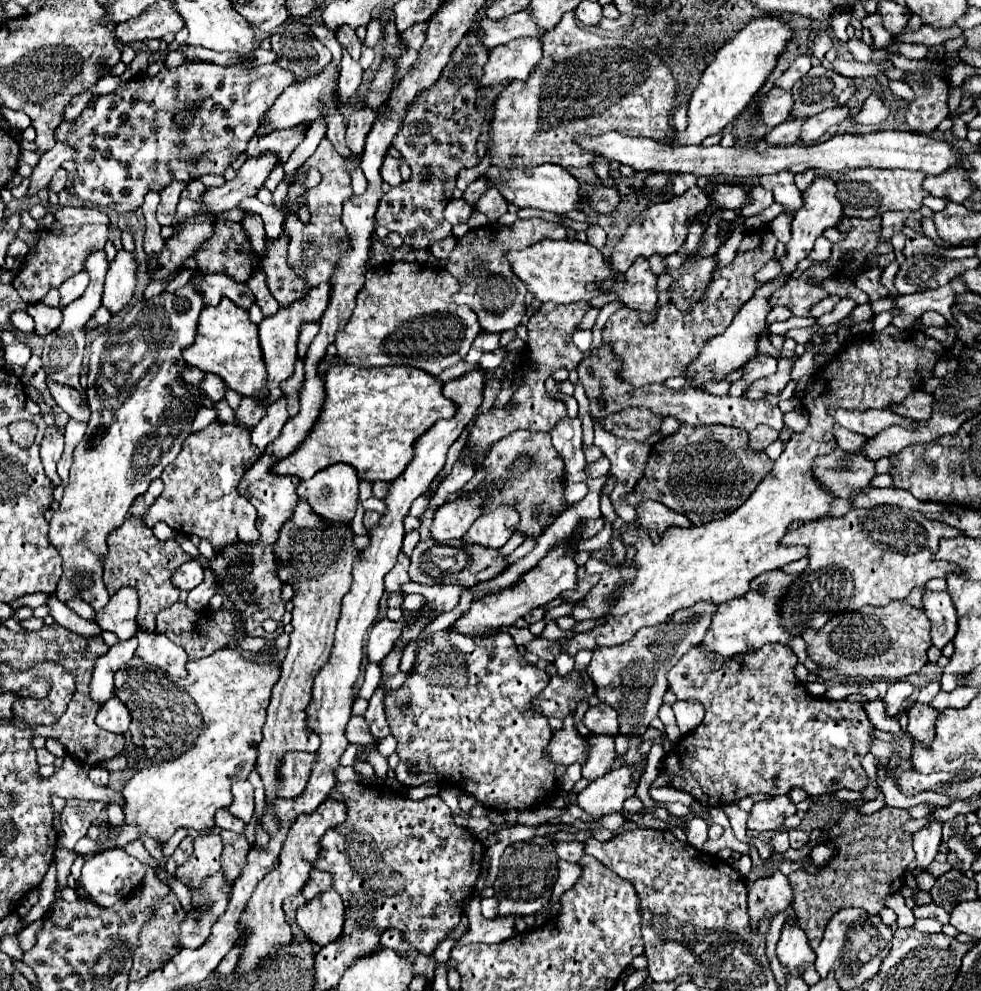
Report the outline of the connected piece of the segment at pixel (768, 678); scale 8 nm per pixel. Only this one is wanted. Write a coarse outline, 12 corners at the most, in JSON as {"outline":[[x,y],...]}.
{"outline":[[784,644],[666,674],[706,716],[650,788],[862,792],[874,726]]}

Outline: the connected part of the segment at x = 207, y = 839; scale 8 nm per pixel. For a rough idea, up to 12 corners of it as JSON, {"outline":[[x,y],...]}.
{"outline":[[196,836],[194,854],[178,866],[176,878],[198,888],[220,870],[222,838]]}

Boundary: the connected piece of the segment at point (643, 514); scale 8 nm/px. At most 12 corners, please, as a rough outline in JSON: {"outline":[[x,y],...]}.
{"outline":[[654,500],[638,504],[642,528],[662,534],[670,526],[692,526],[686,516]]}

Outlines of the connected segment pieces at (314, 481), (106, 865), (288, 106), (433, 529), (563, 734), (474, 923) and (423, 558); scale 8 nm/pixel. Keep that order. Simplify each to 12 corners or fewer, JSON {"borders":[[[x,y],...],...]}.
{"borders":[[[330,466],[298,486],[300,500],[330,522],[352,522],[358,476]],[[124,850],[84,862],[76,892],[108,908],[142,882],[146,868]],[[330,64],[294,82],[264,114],[256,136],[312,122],[326,114],[326,138],[340,156],[352,152],[332,90]],[[480,494],[448,502],[434,514],[436,542],[462,538],[482,514]],[[572,713],[552,734],[546,758],[562,766],[584,764],[588,744]],[[468,896],[464,911],[468,934],[456,942],[502,942],[516,934],[516,916],[486,919],[478,901]],[[418,542],[408,576],[416,584],[470,588],[502,574],[492,548]]]}

